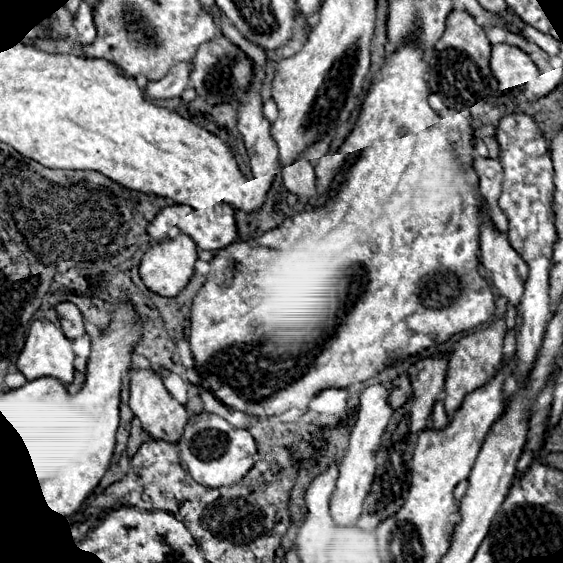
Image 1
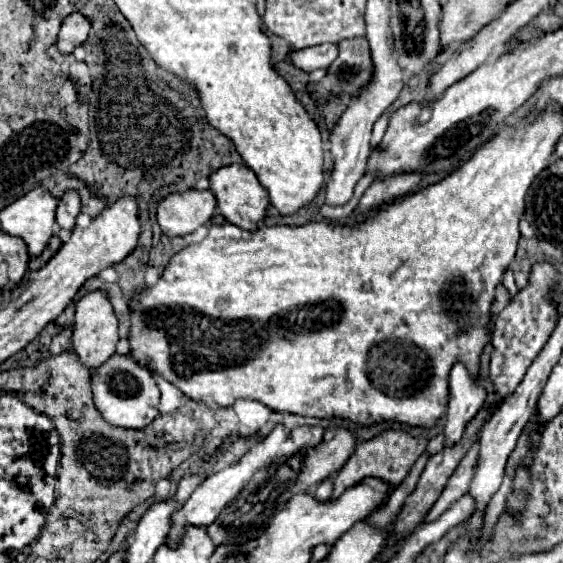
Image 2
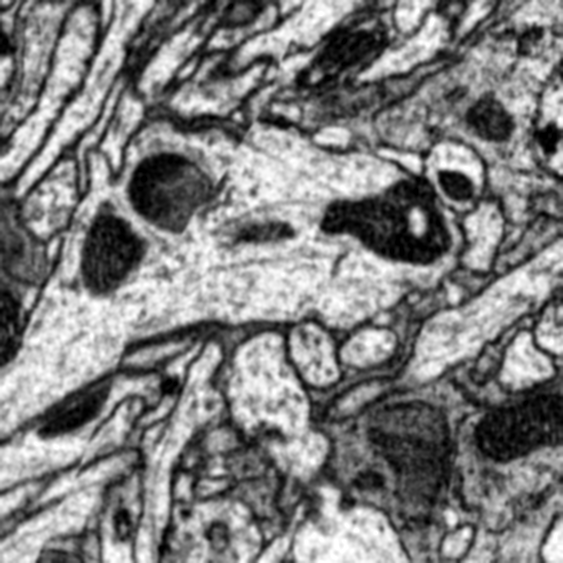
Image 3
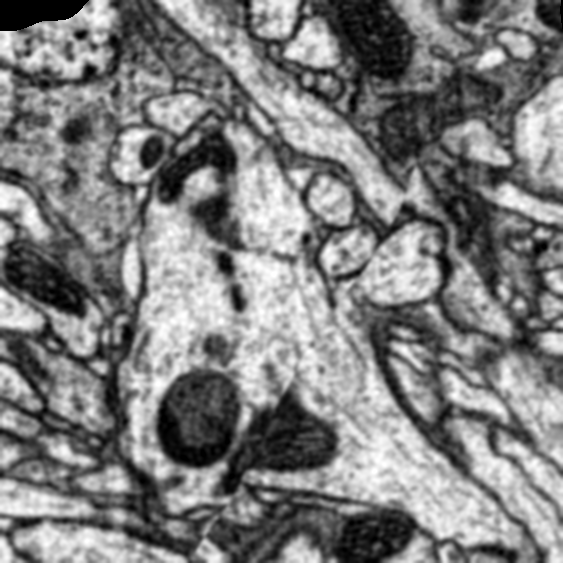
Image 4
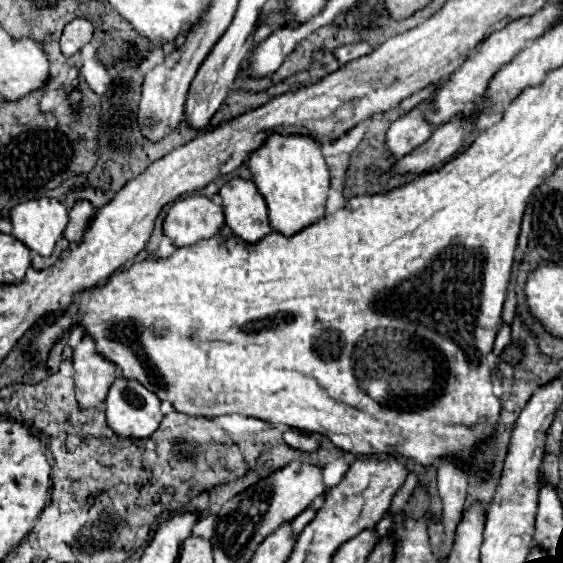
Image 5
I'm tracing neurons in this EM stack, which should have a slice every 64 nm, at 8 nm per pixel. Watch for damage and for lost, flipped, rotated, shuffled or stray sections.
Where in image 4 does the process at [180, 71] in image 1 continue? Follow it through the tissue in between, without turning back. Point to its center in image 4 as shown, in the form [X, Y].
[520, 308]

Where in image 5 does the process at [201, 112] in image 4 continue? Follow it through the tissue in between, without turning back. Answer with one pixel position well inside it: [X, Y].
[93, 374]

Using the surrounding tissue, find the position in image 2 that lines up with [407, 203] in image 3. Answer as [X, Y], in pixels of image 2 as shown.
[172, 363]

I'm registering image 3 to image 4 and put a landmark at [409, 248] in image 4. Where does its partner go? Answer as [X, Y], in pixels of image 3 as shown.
[281, 392]

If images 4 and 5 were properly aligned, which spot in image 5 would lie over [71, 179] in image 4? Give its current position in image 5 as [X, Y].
[150, 475]

